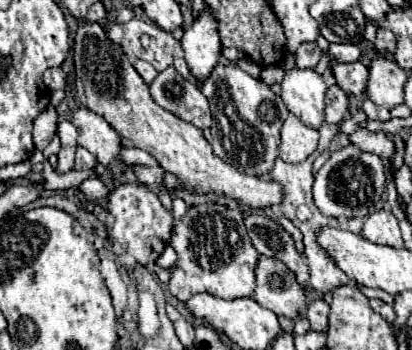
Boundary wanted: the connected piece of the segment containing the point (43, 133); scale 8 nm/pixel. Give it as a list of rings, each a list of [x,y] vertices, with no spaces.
[[[49,105],[33,123],[33,143],[35,143],[35,147],[39,151],[43,151],[51,143],[55,131],[57,131],[57,111],[55,111],[53,105]]]

